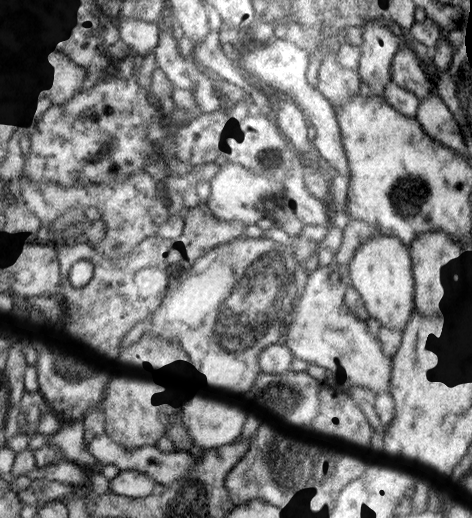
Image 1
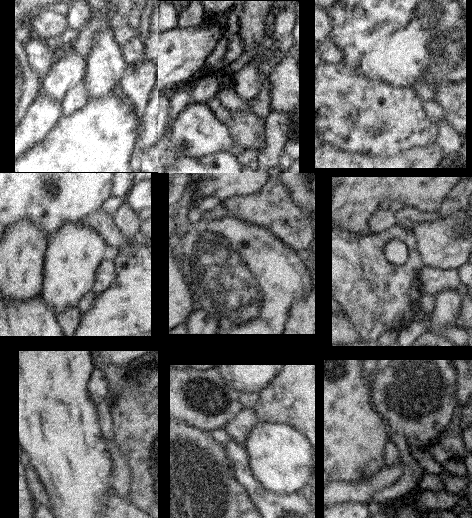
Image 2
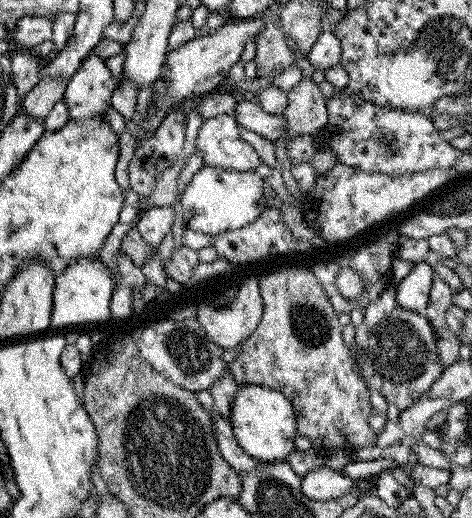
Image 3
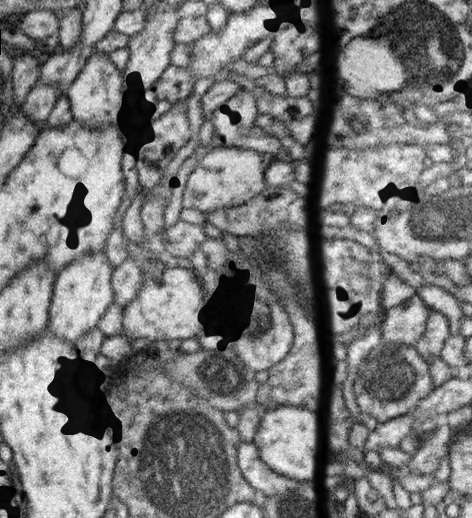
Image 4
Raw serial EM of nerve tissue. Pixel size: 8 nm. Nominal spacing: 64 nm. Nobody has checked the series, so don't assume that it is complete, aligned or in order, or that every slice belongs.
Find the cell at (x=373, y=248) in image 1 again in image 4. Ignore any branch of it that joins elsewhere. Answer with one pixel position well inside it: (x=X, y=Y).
(x=83, y=292)

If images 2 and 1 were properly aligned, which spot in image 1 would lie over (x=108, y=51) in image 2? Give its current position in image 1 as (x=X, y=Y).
(x=374, y=60)

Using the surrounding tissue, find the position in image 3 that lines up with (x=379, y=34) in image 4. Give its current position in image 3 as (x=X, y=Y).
(x=409, y=50)

